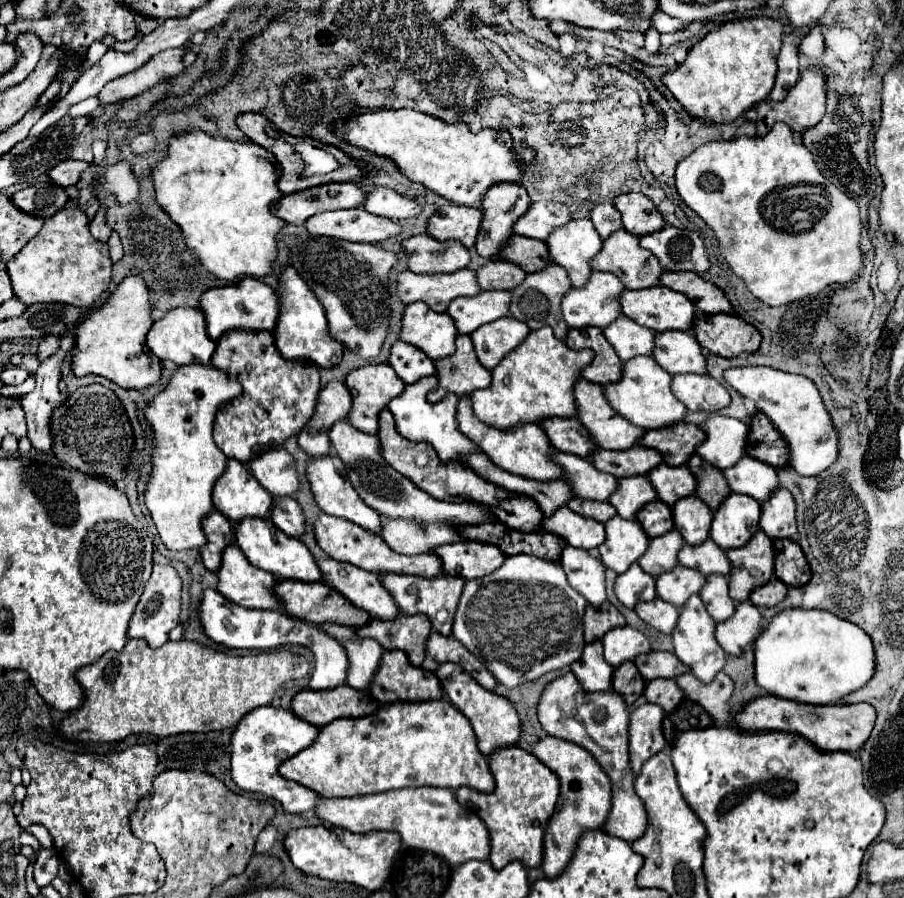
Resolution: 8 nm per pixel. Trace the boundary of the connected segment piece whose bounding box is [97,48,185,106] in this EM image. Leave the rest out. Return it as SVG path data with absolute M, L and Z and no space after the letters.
M185 48L163 50L161 54L155 54L147 64L143 64L139 70L111 80L97 94L99 104L105 106L105 104L111 104L111 102L133 98L133 96L141 94L143 90L149 90L151 86L155 86L159 80L181 74L185 70L185 66L181 62L183 52L185 52Z

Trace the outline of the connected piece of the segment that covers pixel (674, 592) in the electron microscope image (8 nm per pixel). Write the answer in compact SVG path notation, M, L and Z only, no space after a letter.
M675 566L657 576L657 596L665 602L681 608L691 594L697 594L705 584L705 576L699 570L689 570L683 566Z

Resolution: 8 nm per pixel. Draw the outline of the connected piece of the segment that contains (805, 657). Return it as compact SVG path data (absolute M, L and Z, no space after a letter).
M781 610L755 638L753 652L755 682L769 694L805 704L837 704L845 694L867 684L875 670L871 638L827 610Z

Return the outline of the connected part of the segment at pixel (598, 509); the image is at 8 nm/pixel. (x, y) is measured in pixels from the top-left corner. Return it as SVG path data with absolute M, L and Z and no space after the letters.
M571 498L565 504L569 510L581 514L581 516L589 516L597 522L607 522L609 518L613 518L617 514L617 510L609 504L609 502L595 502L595 500L583 500L583 498Z

